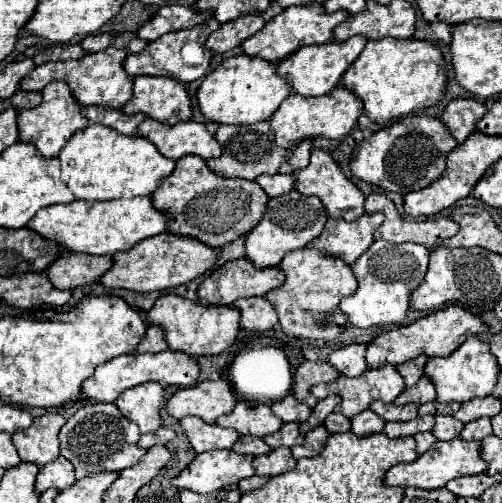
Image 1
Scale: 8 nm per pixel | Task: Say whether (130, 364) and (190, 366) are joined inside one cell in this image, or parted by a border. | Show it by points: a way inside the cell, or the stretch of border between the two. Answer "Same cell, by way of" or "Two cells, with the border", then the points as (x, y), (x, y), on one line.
Same cell, by way of (142, 362)

